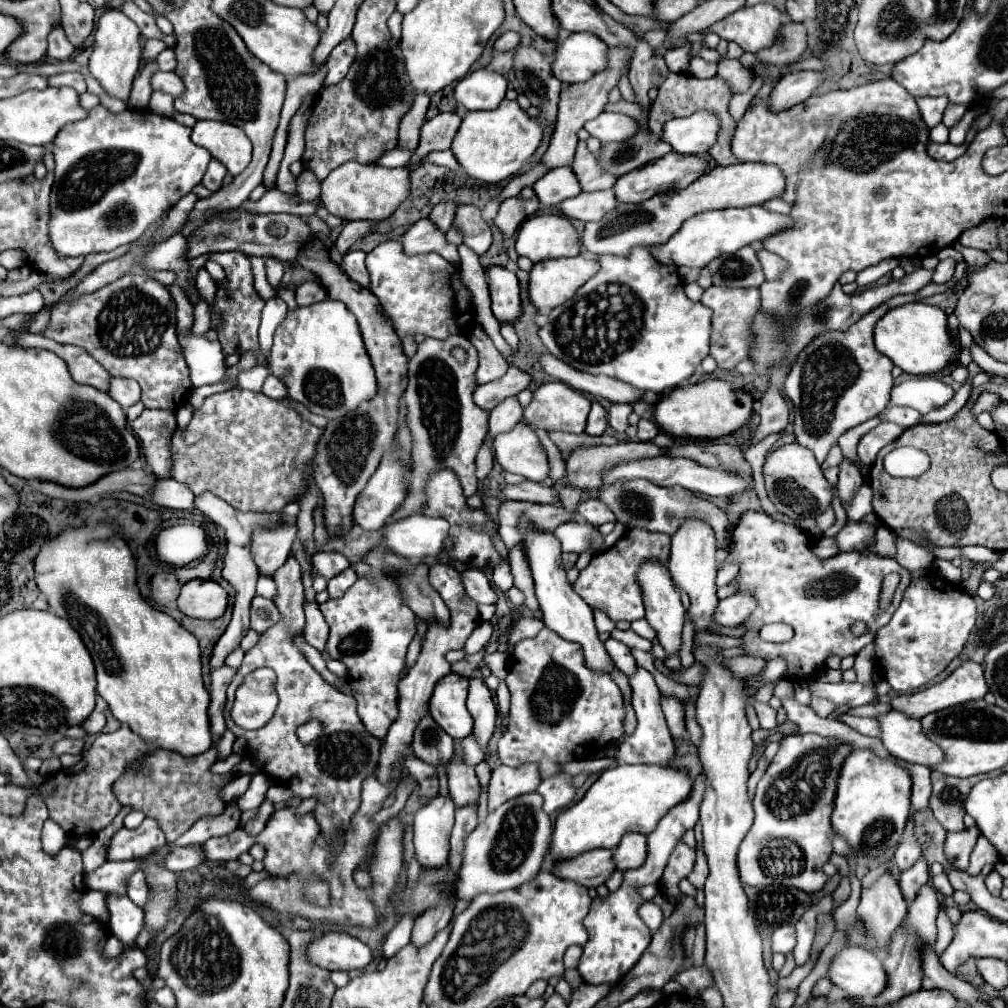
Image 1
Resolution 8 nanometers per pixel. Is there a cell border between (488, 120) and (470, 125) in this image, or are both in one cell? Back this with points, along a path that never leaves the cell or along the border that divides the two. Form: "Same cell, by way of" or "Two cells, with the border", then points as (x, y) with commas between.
Same cell, by way of (479, 123)

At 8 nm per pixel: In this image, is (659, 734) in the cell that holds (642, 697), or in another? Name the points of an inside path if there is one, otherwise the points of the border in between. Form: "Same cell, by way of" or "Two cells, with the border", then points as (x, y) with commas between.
Same cell, by way of (649, 700)

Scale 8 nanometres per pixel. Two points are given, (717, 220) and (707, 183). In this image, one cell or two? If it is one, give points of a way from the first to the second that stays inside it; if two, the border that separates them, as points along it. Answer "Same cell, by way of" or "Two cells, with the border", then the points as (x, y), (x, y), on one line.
Two cells, with the border (648, 248), (661, 246), (663, 243), (668, 242), (687, 219), (693, 218), (693, 215), (701, 214), (703, 211), (760, 206)

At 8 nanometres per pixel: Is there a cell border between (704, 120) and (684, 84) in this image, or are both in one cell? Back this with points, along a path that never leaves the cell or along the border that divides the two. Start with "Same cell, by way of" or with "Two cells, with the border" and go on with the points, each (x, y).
Two cells, with the border (672, 119), (680, 118), (680, 116), (688, 117), (700, 110), (712, 111), (714, 114), (717, 114), (721, 122), (721, 130), (717, 142), (711, 147)

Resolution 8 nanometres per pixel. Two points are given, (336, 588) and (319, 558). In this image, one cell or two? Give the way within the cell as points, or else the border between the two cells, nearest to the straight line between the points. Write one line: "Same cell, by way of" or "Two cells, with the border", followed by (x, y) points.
Two cells, with the border (328, 580), (336, 577), (351, 566)

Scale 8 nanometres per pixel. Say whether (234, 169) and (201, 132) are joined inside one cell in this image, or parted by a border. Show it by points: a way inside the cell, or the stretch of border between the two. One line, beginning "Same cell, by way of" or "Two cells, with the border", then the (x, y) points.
Same cell, by way of (222, 145)

